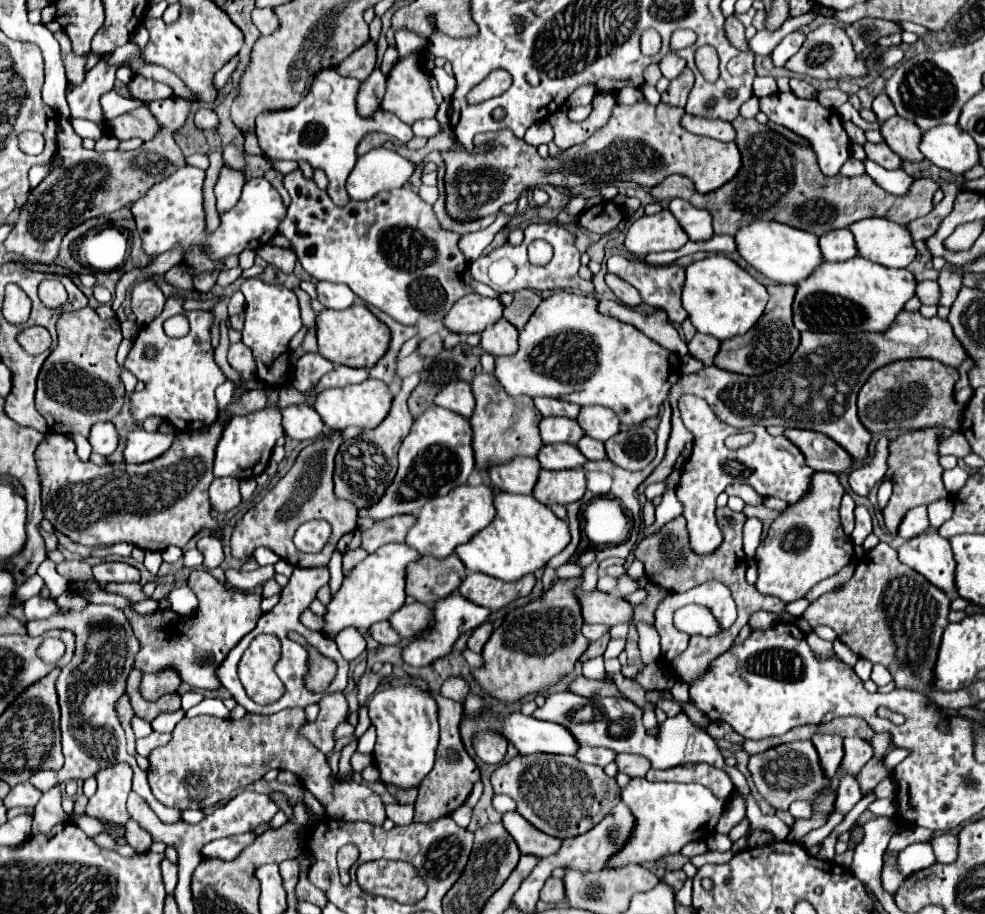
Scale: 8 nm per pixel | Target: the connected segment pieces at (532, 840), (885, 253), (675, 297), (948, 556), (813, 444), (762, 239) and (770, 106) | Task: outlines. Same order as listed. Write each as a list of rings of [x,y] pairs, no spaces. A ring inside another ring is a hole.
[[[518,812],[504,814],[502,824],[510,832],[510,836],[514,838],[514,842],[518,844],[522,854],[532,854],[532,856],[538,856],[538,858],[546,858],[550,854],[556,854],[562,846],[560,838],[548,836],[548,834],[532,828],[532,824],[528,824],[528,820],[524,820]]]
[[[864,218],[848,230],[854,234],[858,256],[886,268],[906,268],[916,256],[908,228],[888,218]]]
[[[612,256],[612,258],[608,258],[606,264],[608,264],[608,272],[626,280],[628,284],[632,284],[640,292],[644,304],[648,304],[652,308],[662,308],[668,314],[670,322],[682,324],[688,318],[688,312],[682,308],[682,302],[680,302],[682,286],[684,286],[684,280],[686,280],[682,266],[678,266],[678,264],[654,266],[654,264],[648,264],[648,262],[642,262],[642,260],[628,260],[628,258],[622,258],[622,256]]]
[[[928,530],[906,540],[898,548],[898,558],[902,564],[926,576],[928,582],[942,588],[946,594],[956,596],[954,590],[956,562],[952,558],[952,548],[948,540],[942,538],[938,532]]]
[[[784,430],[784,436],[796,444],[812,470],[844,472],[850,468],[850,456],[832,438],[812,430]]]
[[[756,220],[740,228],[734,240],[738,254],[752,268],[756,268],[760,274],[768,276],[778,284],[798,284],[800,280],[804,280],[804,276],[812,274],[812,268],[816,268],[816,264],[822,262],[818,236],[776,220]]]
[[[778,92],[772,96],[764,96],[758,102],[760,102],[760,112],[764,112],[768,116],[768,120],[794,130],[796,134],[804,136],[812,144],[812,148],[818,156],[820,170],[826,176],[836,176],[840,172],[842,164],[850,158],[850,138],[842,128],[842,120],[840,120],[838,112],[824,108],[818,100],[798,98],[792,92]]]

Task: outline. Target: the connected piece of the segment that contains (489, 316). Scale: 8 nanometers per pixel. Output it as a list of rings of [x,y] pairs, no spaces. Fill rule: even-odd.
[[[468,294],[454,302],[442,324],[454,334],[476,334],[500,320],[502,310],[504,306],[500,300],[484,298],[480,294]]]

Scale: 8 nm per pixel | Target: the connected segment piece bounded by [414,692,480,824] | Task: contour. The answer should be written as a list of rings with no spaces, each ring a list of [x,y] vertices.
[[[434,694],[434,700],[438,704],[438,724],[440,724],[440,744],[436,750],[436,764],[432,772],[424,778],[424,784],[418,788],[418,800],[414,804],[414,822],[434,822],[438,818],[444,818],[452,814],[458,806],[464,804],[468,798],[474,782],[480,780],[480,770],[476,762],[468,756],[462,740],[460,740],[460,722],[462,722],[462,712],[460,712],[460,702],[448,700],[440,694]]]

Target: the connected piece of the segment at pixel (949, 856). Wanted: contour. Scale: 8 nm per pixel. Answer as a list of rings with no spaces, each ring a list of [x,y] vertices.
[[[940,834],[930,840],[936,860],[942,864],[952,864],[958,858],[958,838],[954,834]]]

